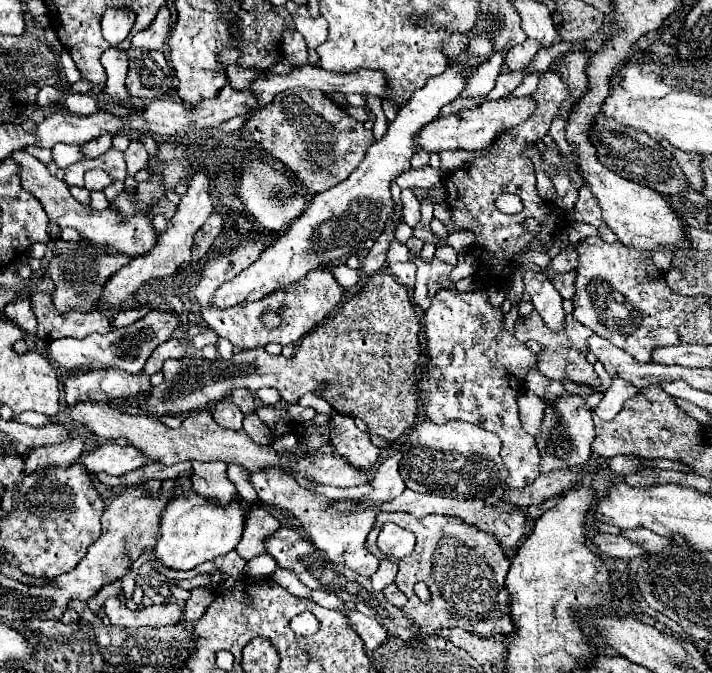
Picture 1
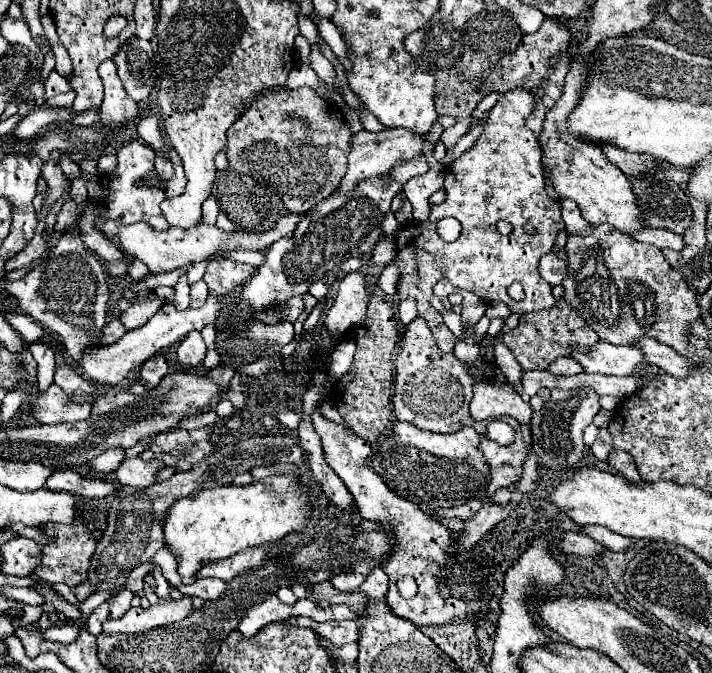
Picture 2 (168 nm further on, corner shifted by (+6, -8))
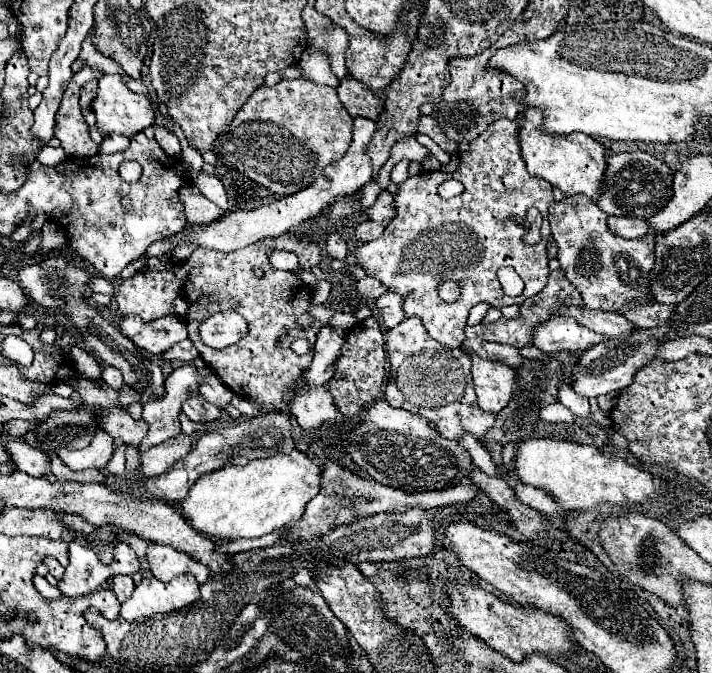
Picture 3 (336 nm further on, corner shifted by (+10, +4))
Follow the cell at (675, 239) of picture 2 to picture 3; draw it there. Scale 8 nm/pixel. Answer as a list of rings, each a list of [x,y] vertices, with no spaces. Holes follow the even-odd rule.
[[[609,216],[607,226],[611,232],[623,238],[641,238],[645,234],[653,234],[649,232],[649,224],[645,224],[645,220],[629,218],[629,216]]]

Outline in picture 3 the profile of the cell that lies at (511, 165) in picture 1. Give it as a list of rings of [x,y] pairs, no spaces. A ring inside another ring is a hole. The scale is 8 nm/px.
[[[505,118],[495,120],[481,136],[477,136],[477,140],[471,142],[471,150],[461,154],[455,172],[447,174],[437,170],[407,178],[397,186],[397,216],[385,226],[385,232],[377,240],[355,250],[357,266],[361,266],[367,276],[383,282],[389,292],[403,298],[405,318],[419,316],[427,332],[449,348],[459,348],[465,340],[463,330],[467,326],[469,310],[475,304],[487,302],[491,308],[523,304],[529,296],[539,294],[547,284],[547,240],[551,234],[547,210],[553,202],[553,188],[547,180],[527,172],[517,132],[519,126],[515,122]],[[449,178],[459,180],[465,190],[455,198],[443,200],[437,194],[437,186]],[[531,206],[543,214],[541,242],[535,246],[525,244],[525,230],[521,230],[519,224],[513,224],[513,218],[521,218]],[[503,266],[511,266],[525,282],[521,296],[509,298],[501,290],[497,270]],[[445,278],[461,284],[455,302],[445,302],[437,294],[437,286]]]

